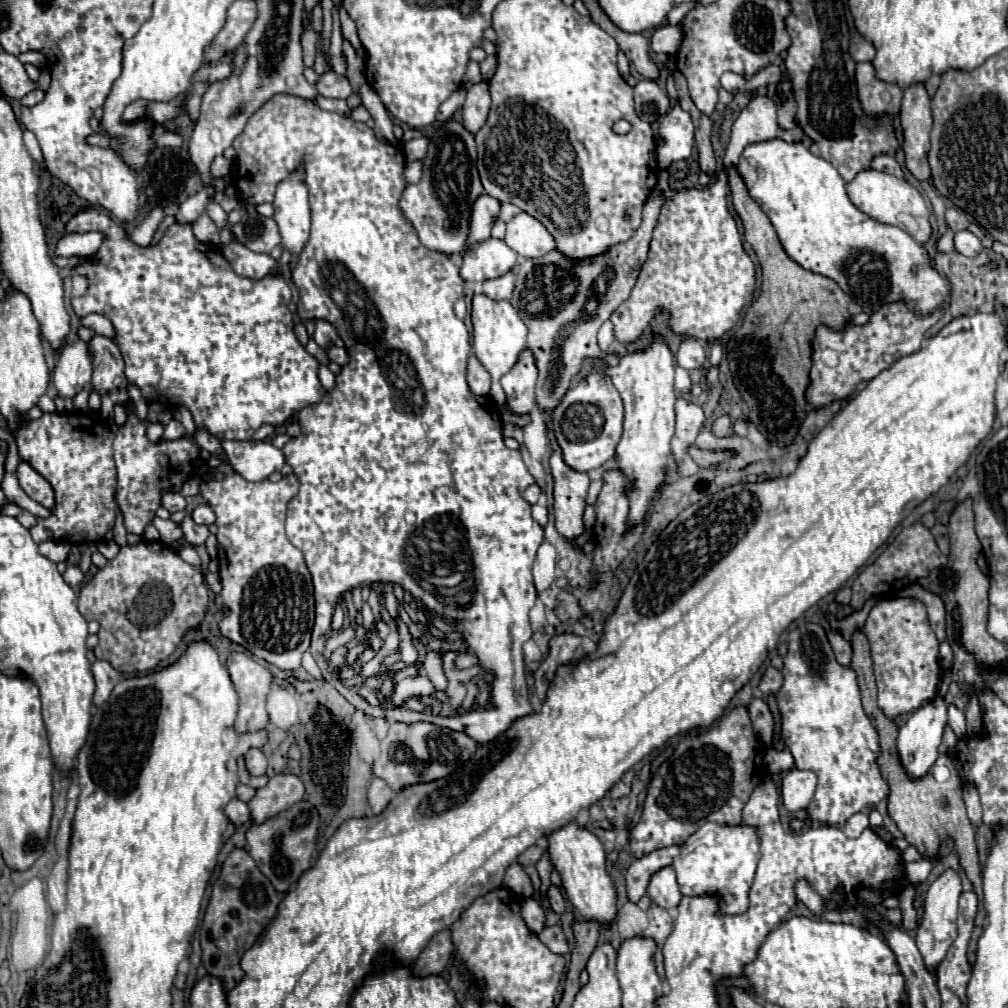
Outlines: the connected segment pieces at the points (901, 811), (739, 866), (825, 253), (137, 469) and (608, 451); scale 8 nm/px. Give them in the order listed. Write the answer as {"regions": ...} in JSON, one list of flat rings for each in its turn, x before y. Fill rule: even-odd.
{"regions":[[[856,629,852,635,852,649,854,649,854,657,852,657,852,667,856,669,858,681,860,681,860,693,862,693,862,705,864,711,868,713,870,721,874,723,874,727,880,733,880,747,882,747,882,757,880,757,880,771,884,773,886,783,890,785,890,797,888,797,888,815,894,819,894,823,898,825,898,829,902,831,902,835,906,837,906,841,910,845,914,845,924,857,934,857,938,845,946,839,946,837,954,837,956,843,956,851,960,855,960,865,964,867,968,879,974,885,974,893,978,895,980,907,978,907,978,923,986,923,986,911,982,907,982,869,980,869,980,861,978,861,978,851,976,851,976,841,974,841,974,827,966,815,966,807,962,801,962,779,956,771,956,777,946,779,944,783,938,783,930,773,926,773,924,777,912,779,906,769,902,767,898,749,896,749,896,737,898,737,898,725,894,719,886,717,882,713,882,709,876,705,876,683,874,683,874,673,872,673,872,659,870,659,870,647,868,647,868,639,866,635]],[[704,823,680,847,680,855,674,859,672,869,676,871,680,893,684,897,714,895,714,897,718,897,718,913,720,915,740,915,748,909,748,891,752,887,760,857,762,857,760,855,760,837,758,837,754,825,734,825,734,827,730,827,730,825,720,825,720,823]],[[780,137,762,143,750,143,740,155,738,173,746,183,750,197,762,207,762,211,774,225,784,251,804,269,834,279,840,289,850,295,860,307,878,309,884,303,902,299,910,309,926,315,932,313,946,299,950,285,934,269,926,249,900,227,880,223,854,207,854,203,846,195,844,179,840,177,836,167,830,161,812,155,810,149,802,143,786,143],[912,265,918,265,916,273,912,271]],[[128,411,126,423,118,429,114,439,114,459,118,469,116,503,124,517,124,527,128,533,142,535,144,529,154,521,160,499,166,491,180,491,182,485,192,477,194,463,200,455,200,447,190,437,180,437,174,441,160,439,152,443,146,435,148,421,138,419,136,411]],[[596,371,568,389,560,405,552,409,552,431,562,449,564,463,574,471,592,471,610,461,622,435,622,415,620,395,604,371]]]}

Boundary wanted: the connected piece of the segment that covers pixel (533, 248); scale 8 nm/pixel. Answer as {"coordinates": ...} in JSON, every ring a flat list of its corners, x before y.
{"coordinates":[[524,211,506,223,504,243,520,257,542,257,556,247,544,225]]}

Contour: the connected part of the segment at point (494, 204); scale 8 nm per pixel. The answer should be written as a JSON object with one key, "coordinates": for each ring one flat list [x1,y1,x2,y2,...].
{"coordinates":[[482,193,474,201,472,213,470,213,468,241,466,241,468,247,490,237,490,229,492,229,492,223,496,221,496,217,498,217,498,211,500,211,500,203,494,197,488,197,486,193]]}

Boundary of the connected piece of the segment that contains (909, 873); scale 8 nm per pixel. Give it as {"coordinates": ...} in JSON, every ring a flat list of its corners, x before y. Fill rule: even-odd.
{"coordinates":[[920,859,920,861,912,861,912,863,904,861,902,869,904,869,904,875,908,877,908,881,912,885,918,885,918,883,922,883,930,875,932,861,930,859]]}

